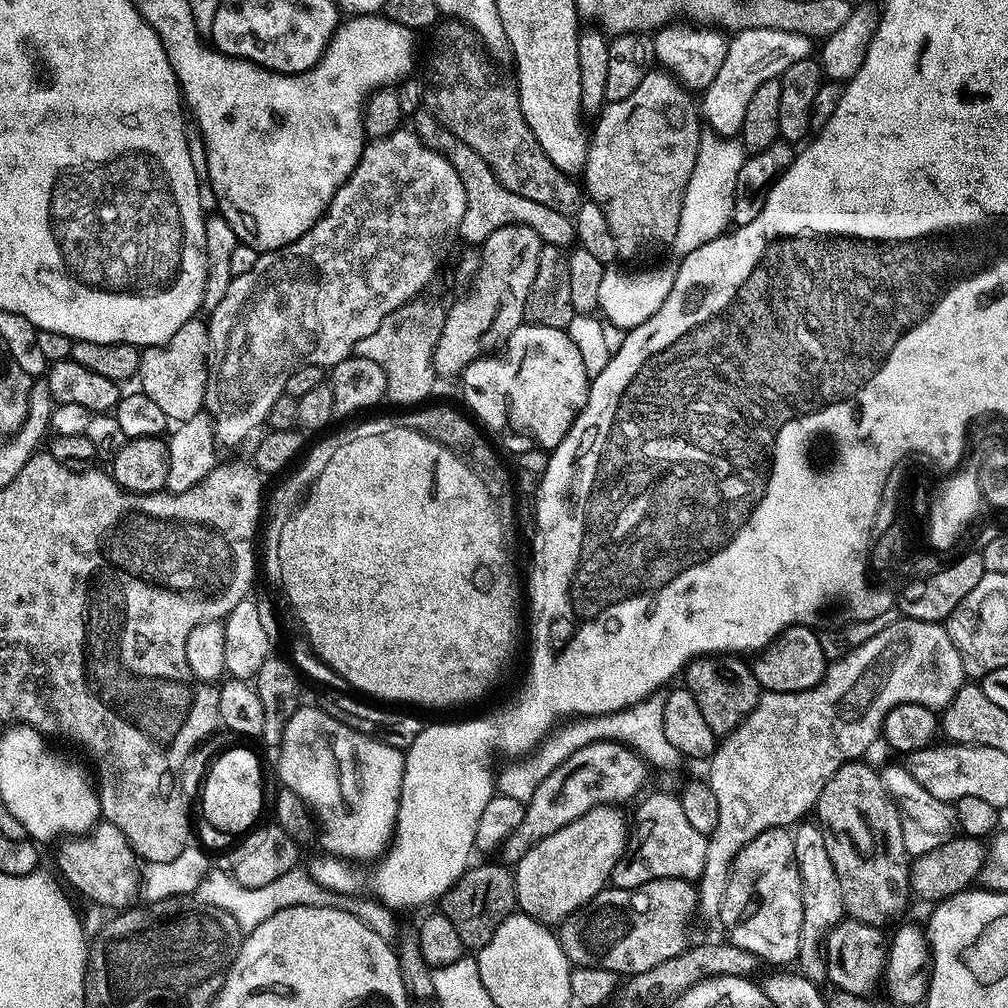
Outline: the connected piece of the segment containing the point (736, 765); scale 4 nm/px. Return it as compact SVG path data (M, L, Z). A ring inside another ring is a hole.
M896 618L890 626L886 626L886 630L882 630L878 634L874 634L866 642L862 642L858 647L844 653L838 660L831 661L827 665L824 677L821 678L810 690L802 690L801 692L764 692L760 697L760 701L754 706L752 713L741 722L734 731L729 732L716 745L716 752L707 761L708 776L706 783L714 790L715 796L718 798L718 826L709 834L708 845L706 846L706 866L702 870L698 881L698 912L702 917L715 921L719 917L722 910L722 898L726 898L726 882L730 882L730 874L732 873L732 863L738 854L738 850L742 850L742 846L746 846L754 838L758 838L758 834L762 834L771 828L788 828L797 822L803 821L804 816L813 811L818 802L818 798L822 794L822 786L826 786L826 782L830 782L830 778L843 764L851 764L859 761L860 756L875 740L879 741L882 736L884 719L890 710L894 710L894 706L899 704L921 704L933 710L943 710L954 698L954 694L958 694L958 690L966 683L964 674L964 663L960 657L960 652L954 646L954 642L950 638L947 627L940 622L922 622L921 620L909 620L907 618Z

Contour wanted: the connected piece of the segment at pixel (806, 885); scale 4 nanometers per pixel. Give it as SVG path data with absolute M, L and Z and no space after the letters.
M797 823L792 832L794 858L798 862L802 886L802 934L798 968L806 978L824 982L828 980L828 935L834 930L834 926L845 919L846 913L842 902L842 886L838 886L838 874L834 874L834 862L830 862L830 853L826 850L824 831L820 829L819 823L808 823Z

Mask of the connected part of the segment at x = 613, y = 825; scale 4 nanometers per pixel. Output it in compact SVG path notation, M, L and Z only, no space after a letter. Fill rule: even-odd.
M599 804L594 810L582 814L582 818L574 818L562 830L554 830L542 842L538 842L519 862L514 865L516 877L516 902L519 911L526 916L549 926L559 925L574 910L578 910L590 898L594 898L611 881L612 871L618 858L624 852L630 835L630 820L624 817L625 809L611 804Z

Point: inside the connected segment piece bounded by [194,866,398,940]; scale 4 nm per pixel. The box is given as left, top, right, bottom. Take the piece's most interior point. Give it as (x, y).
(249, 907)

